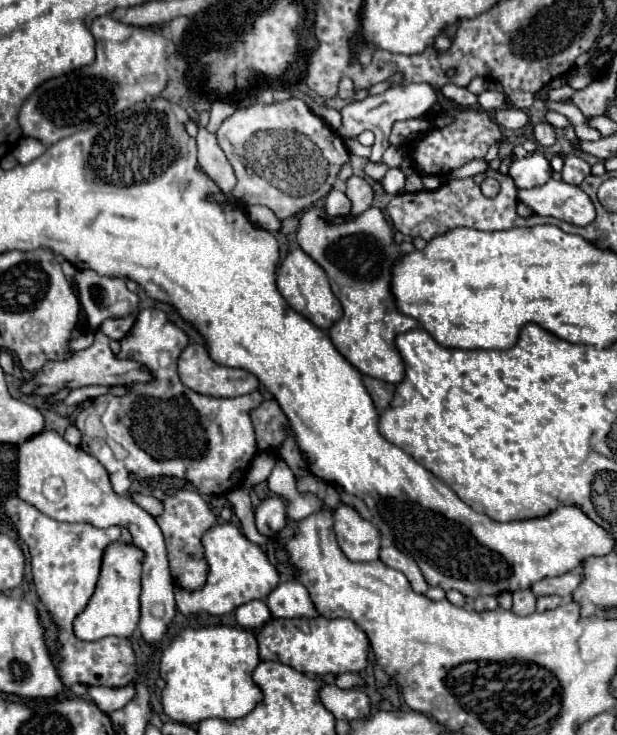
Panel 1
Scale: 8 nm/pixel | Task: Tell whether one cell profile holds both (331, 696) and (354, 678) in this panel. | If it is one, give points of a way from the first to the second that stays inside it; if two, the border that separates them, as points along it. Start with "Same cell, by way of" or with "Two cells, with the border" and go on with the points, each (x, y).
Two cells, with the border (331, 682), (336, 687), (345, 690), (353, 689), (355, 687), (361, 687)

